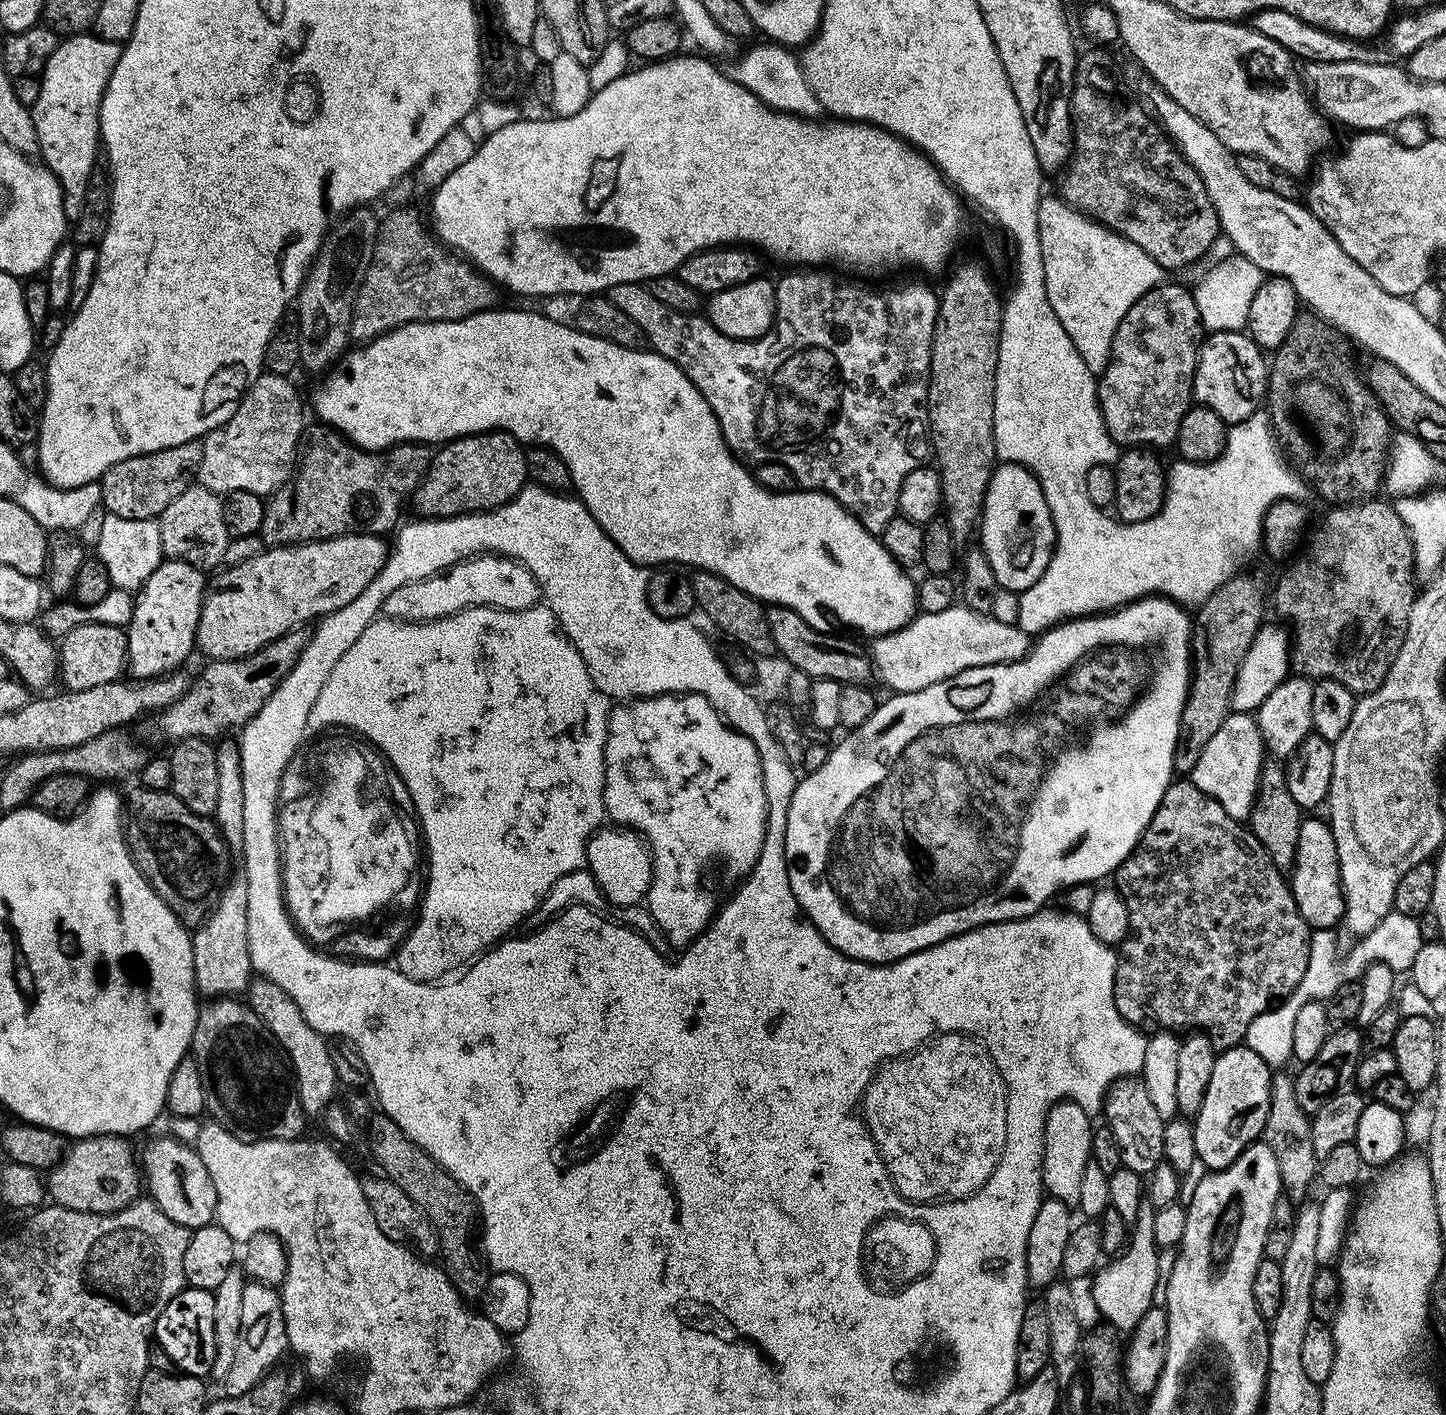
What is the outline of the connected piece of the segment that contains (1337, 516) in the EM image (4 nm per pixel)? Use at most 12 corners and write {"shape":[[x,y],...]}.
{"shape":[[1380,498],[1332,506],[1276,584],[1294,668],[1378,690],[1418,591]]}

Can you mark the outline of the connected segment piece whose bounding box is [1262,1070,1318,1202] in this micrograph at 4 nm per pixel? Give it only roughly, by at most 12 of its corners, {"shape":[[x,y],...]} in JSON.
{"shape":[[1272,1077],[1263,1143],[1289,1200],[1318,1176],[1312,1122],[1293,1077]]}

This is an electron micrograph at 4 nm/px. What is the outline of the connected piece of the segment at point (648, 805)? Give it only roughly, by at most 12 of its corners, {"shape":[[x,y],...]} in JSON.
{"shape":[[705,696],[617,703],[604,811],[676,950],[752,875],[762,762]]}

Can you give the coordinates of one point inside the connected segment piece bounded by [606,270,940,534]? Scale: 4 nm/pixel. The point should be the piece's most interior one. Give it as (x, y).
(840, 382)

